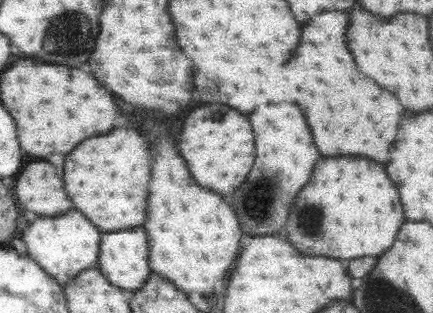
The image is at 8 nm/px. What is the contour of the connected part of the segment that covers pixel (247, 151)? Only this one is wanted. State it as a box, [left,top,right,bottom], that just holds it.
[181,104,255,194]

